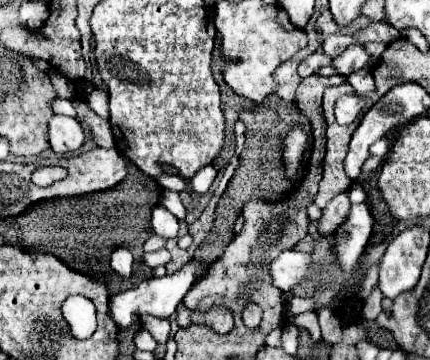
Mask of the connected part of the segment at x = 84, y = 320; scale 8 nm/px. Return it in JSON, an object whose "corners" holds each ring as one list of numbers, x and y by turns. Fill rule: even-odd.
{"corners":[[71,295,69,299,65,299,61,305,61,315,63,321,67,323,71,337,75,339,87,339,97,329,95,307,83,295]]}

